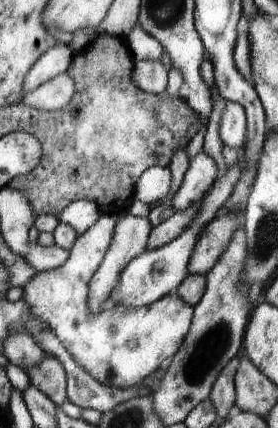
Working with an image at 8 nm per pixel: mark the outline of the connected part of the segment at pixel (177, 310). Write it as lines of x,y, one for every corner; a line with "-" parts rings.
102,211
96,223
84,235
77,236
62,267
35,273
22,287
22,299
88,375
102,385
126,389
140,384
163,361
178,353
191,326
194,308
177,293
169,293
148,307
128,309
116,303
98,315
88,309
87,285
110,247
117,221
117,213

